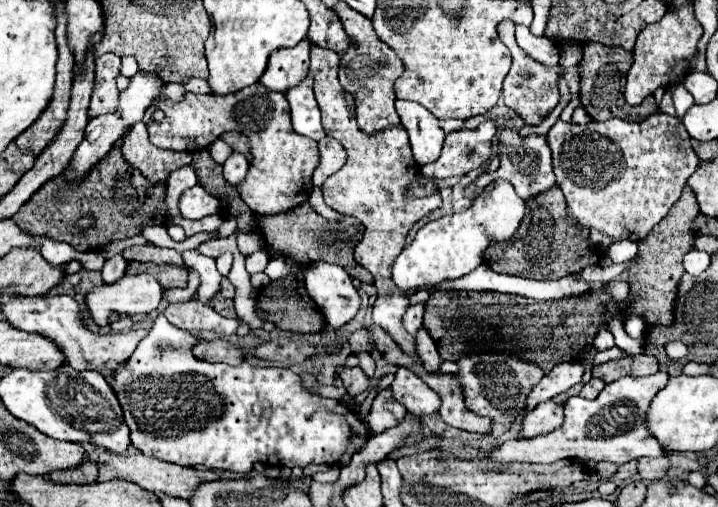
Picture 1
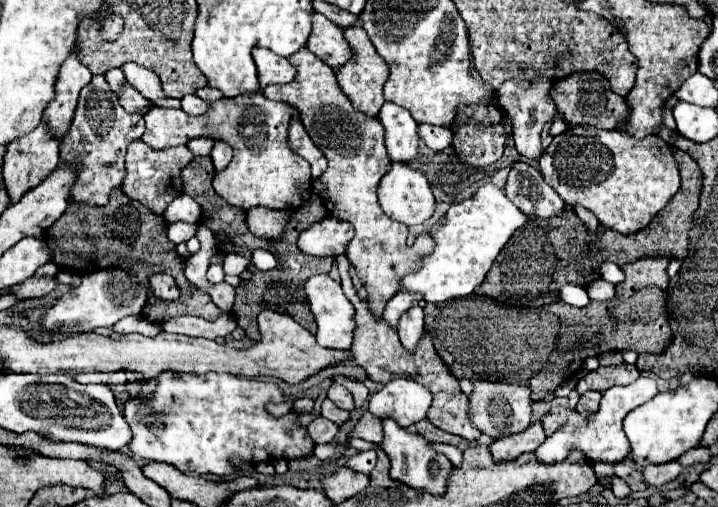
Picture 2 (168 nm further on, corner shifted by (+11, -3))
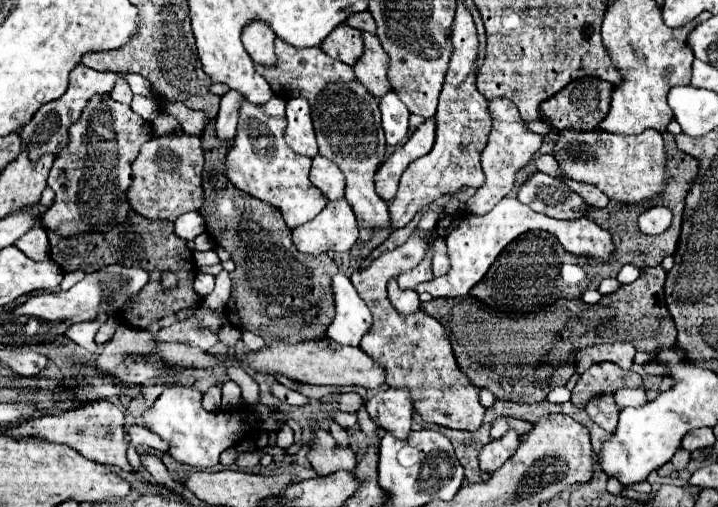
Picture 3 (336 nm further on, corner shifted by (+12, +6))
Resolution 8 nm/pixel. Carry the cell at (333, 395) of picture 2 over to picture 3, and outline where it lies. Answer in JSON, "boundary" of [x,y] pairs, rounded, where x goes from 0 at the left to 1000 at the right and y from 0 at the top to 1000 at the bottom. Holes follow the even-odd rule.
{"boundary":[[[476,773],[471,785],[471,805],[479,813],[496,813],[501,805],[501,777],[499,773]]]}

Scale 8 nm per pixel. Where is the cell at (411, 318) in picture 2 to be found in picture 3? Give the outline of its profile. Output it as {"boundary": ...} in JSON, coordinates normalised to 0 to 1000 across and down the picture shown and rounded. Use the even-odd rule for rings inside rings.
{"boundary":[[[552,552],[540,556],[540,588],[543,588],[546,604],[554,611],[554,619],[560,619],[560,623],[577,619],[585,607],[582,580],[577,572],[557,572],[552,564]]]}

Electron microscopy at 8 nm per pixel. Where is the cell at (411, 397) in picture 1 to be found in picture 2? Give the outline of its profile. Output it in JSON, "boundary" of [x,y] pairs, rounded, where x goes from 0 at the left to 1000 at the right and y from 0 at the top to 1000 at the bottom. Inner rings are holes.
{"boundary":[[[547,748],[528,775],[522,775],[511,807],[533,826],[547,826],[556,842],[570,842],[592,826],[595,807],[600,803],[597,767],[572,751],[572,748]]]}

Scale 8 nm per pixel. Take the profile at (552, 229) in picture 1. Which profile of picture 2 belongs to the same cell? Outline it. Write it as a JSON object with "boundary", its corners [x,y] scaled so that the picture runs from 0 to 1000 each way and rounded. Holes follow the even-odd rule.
{"boundary":[[[937,294],[937,306],[948,341],[948,373],[943,385],[937,385],[926,412],[909,428],[904,448],[882,464],[865,464],[834,444],[834,452],[826,460],[801,424],[798,408],[790,408],[781,428],[742,428],[709,471],[678,538],[675,558],[670,558],[662,578],[712,606],[756,606],[779,594],[779,570],[790,558],[818,566],[823,554],[837,550],[837,519],[843,515],[868,527],[893,507],[901,507],[904,499],[926,503],[932,511],[954,511],[960,452],[965,448],[965,416],[974,408],[976,333],[954,298]]]}

